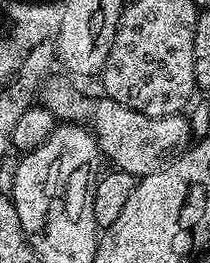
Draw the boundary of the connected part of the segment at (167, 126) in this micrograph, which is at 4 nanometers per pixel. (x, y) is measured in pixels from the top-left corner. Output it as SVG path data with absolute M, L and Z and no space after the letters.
M48 80L41 89L41 104L63 123L82 123L95 135L99 152L112 162L114 168L131 173L136 179L147 177L153 171L162 169L168 161L188 148L192 140L191 122L183 113L173 115L141 115L125 103L117 103L111 97L83 97L79 89L74 89L67 81Z

